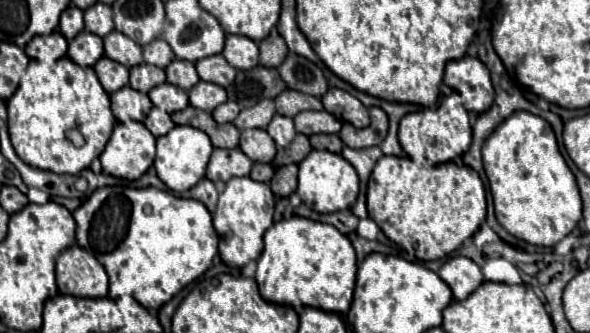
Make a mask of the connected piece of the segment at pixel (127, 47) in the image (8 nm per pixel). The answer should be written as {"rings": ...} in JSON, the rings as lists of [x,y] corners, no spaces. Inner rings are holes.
{"rings":[[[111,31],[103,41],[105,41],[105,57],[109,57],[129,69],[143,61],[141,47],[127,35],[123,35],[119,31]]]}

